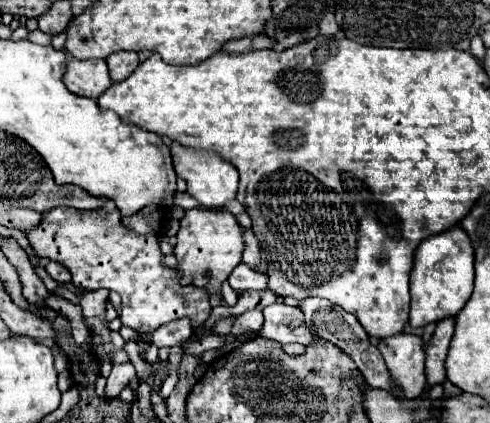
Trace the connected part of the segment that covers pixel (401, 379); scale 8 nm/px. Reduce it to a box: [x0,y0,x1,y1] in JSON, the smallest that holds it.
[378,332,426,398]

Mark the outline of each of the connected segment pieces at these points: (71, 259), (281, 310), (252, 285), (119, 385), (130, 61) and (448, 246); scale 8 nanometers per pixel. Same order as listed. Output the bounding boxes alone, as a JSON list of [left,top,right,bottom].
[[26,198,212,332],[260,304,316,344],[228,262,268,292],[106,362,136,400],[106,50,140,82],[410,226,474,328]]

